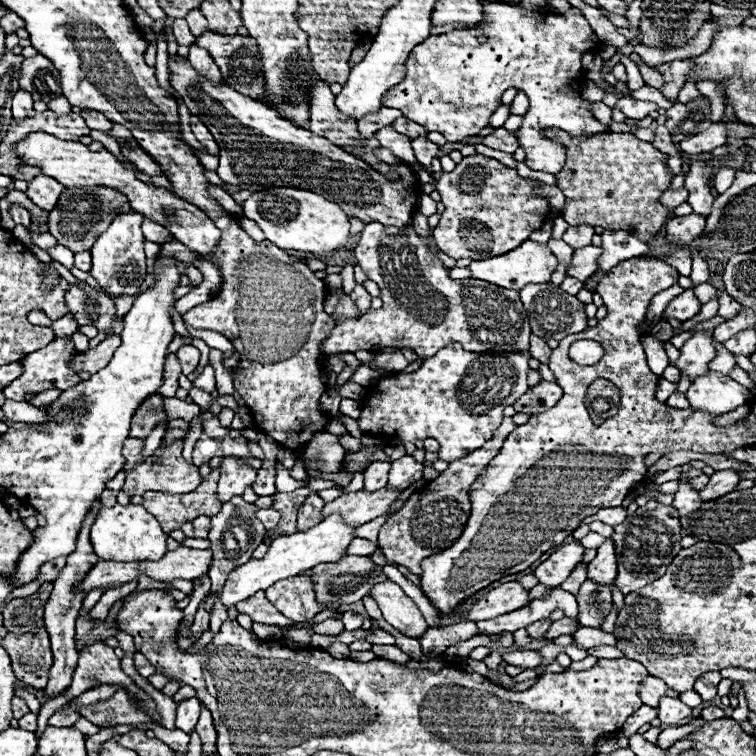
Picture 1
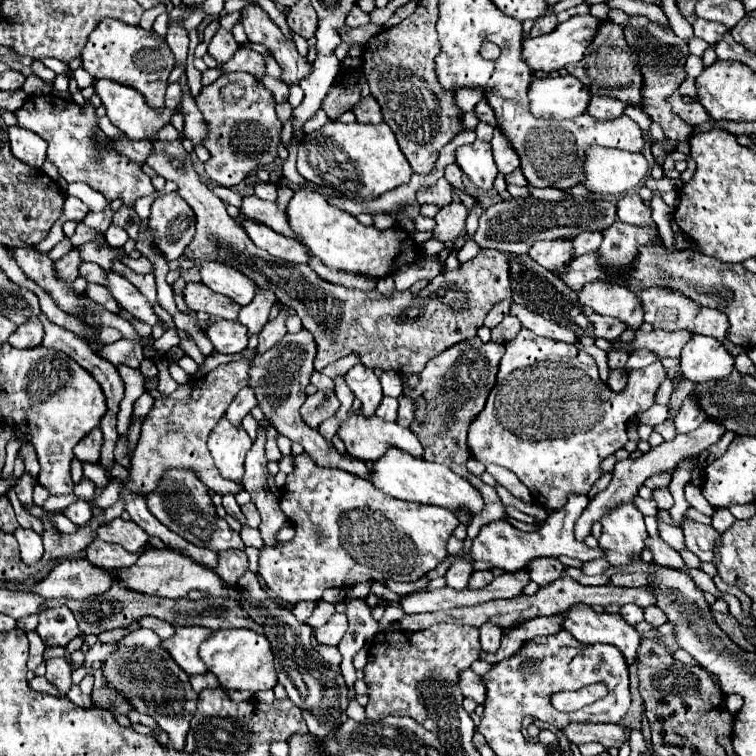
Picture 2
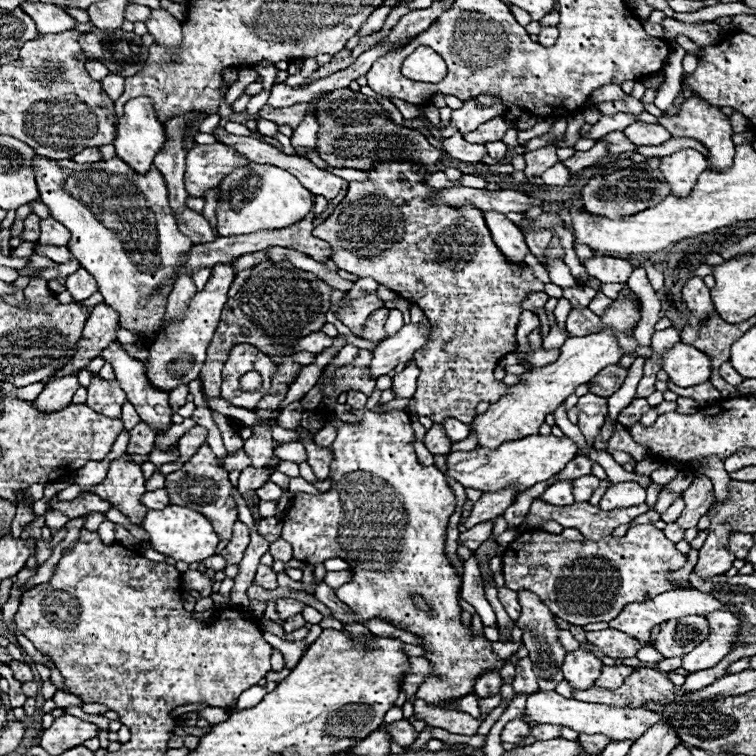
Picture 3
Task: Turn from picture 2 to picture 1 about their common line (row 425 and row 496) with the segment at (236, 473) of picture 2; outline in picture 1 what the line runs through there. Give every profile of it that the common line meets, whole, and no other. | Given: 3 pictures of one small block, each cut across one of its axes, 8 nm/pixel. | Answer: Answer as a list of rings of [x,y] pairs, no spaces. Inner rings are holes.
[[[224,456],[220,464],[220,482],[218,482],[218,500],[226,502],[232,496],[242,496],[244,490],[254,484],[256,480],[256,470],[248,464],[242,464],[240,458],[234,456]]]

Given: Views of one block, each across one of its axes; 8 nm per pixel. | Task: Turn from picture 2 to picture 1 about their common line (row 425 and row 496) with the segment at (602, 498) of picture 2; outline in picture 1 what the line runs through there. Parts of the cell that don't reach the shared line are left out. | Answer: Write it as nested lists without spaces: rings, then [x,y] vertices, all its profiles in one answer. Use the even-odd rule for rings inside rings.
[[[718,470],[718,472],[714,472],[710,476],[708,486],[700,492],[702,500],[716,500],[718,496],[732,492],[738,486],[738,482],[742,480],[740,474],[742,474],[742,470]]]

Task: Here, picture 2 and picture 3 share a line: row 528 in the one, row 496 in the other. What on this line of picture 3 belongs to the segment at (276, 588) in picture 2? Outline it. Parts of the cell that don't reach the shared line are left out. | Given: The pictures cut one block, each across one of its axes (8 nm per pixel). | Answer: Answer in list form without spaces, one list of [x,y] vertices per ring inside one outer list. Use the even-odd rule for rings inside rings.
[[[378,404],[372,412],[352,410],[352,414],[362,418],[362,424],[358,426],[342,422],[336,414],[326,416],[326,422],[338,428],[338,436],[332,442],[336,452],[330,464],[332,488],[318,495],[298,492],[294,496],[294,504],[282,518],[282,538],[292,544],[296,560],[308,564],[322,564],[328,558],[346,560],[352,572],[350,582],[354,584],[340,586],[340,592],[336,588],[336,596],[354,612],[360,624],[380,618],[392,622],[400,630],[416,634],[424,642],[424,658],[432,664],[432,674],[428,678],[448,678],[450,684],[464,688],[444,692],[446,698],[442,702],[458,700],[474,690],[474,684],[482,674],[490,670],[502,670],[508,660],[498,658],[492,650],[492,642],[486,640],[484,634],[474,636],[472,628],[462,624],[460,618],[462,608],[458,604],[458,596],[462,578],[456,574],[446,556],[448,520],[456,508],[454,492],[436,466],[422,466],[418,462],[414,446],[408,444],[414,440],[410,416],[404,410],[380,414],[380,408],[382,404]],[[414,596],[424,598],[430,610],[420,610],[414,602]]]

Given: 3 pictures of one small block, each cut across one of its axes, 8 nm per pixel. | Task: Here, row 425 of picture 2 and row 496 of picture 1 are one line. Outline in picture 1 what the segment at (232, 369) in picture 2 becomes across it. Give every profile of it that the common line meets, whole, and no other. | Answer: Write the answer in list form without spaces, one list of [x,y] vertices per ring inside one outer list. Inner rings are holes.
[[[214,468],[210,476],[194,490],[186,494],[164,494],[164,492],[146,492],[144,508],[156,516],[164,532],[180,528],[182,522],[194,520],[198,516],[214,516],[220,512],[222,502],[214,496],[216,484],[220,480],[220,470]]]

